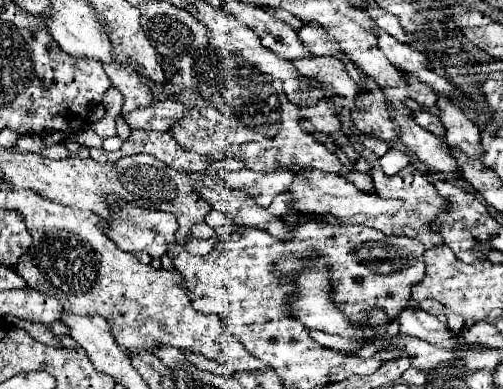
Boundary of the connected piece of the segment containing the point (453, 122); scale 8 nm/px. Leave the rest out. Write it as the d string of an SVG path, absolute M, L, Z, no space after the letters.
M439 95L437 107L441 109L439 117L447 129L445 141L451 149L459 149L467 153L467 157L475 157L475 161L483 159L483 147L479 141L479 127L467 119L467 115L447 97Z

